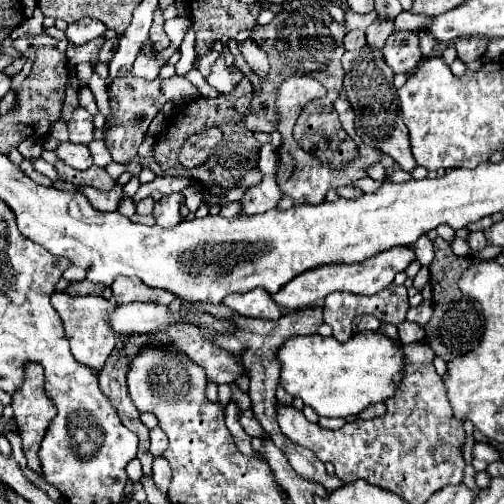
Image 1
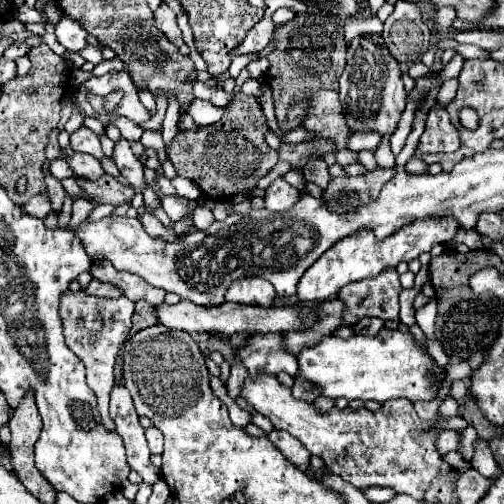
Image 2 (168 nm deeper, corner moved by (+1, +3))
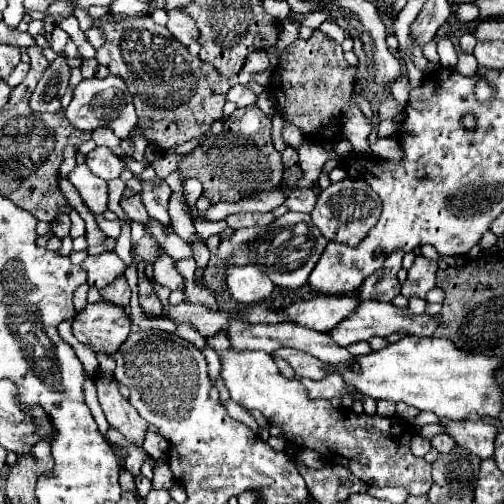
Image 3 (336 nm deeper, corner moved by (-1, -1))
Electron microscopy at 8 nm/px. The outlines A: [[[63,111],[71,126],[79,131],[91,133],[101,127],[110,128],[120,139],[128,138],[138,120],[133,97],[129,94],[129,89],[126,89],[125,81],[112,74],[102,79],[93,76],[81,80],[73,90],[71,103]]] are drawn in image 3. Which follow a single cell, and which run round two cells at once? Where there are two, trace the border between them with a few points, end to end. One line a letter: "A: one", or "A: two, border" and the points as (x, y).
A: one

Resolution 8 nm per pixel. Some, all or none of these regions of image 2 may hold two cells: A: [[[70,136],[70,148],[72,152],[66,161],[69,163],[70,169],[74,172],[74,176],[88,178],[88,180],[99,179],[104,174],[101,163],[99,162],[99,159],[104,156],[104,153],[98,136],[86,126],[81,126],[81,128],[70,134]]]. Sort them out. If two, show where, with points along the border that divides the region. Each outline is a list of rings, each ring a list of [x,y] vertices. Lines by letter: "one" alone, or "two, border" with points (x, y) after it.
A: two, border (72, 152), (83, 151), (98, 159)

